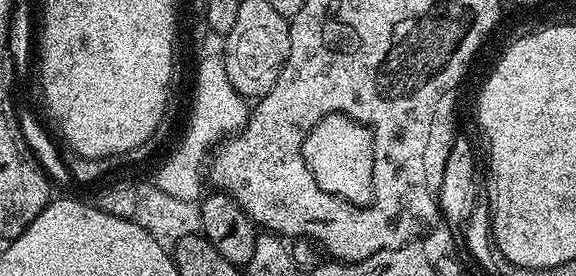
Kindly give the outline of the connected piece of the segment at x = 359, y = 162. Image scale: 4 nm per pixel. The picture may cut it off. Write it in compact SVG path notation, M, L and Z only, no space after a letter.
M327 114L307 134L303 158L325 194L335 194L356 208L372 204L375 199L374 146L367 126L346 114Z

